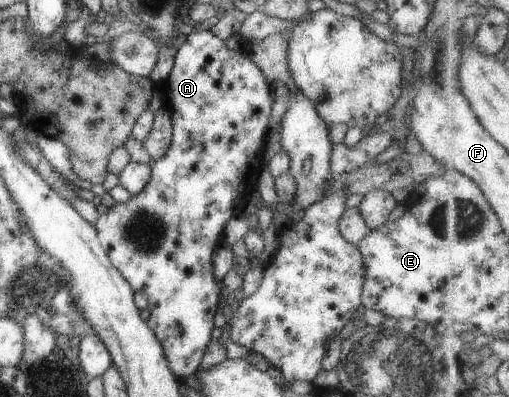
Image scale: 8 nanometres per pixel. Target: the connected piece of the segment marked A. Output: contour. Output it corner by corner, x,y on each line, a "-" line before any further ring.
203,30
201,32
192,32
187,35
187,40
181,44
181,48
177,50
175,62
172,66
171,72
167,81
162,86
164,88
164,101
169,110
172,129
173,140
169,144
163,158
152,160
151,178
145,185
145,188
139,194
131,195
131,198
125,203
115,202
115,206
108,208
105,214
99,215
95,230
97,230
97,238
104,246
105,252
110,255
111,264
121,274
123,278
131,285
134,291
139,290
143,294
147,294
148,309
150,312
149,318
146,320
149,328
155,333
158,341
163,347
163,352
169,361
172,373
180,380
185,380
191,375
195,375
201,365
203,356
208,348
209,340
211,340
211,330
213,330
213,318
219,310
219,300
221,300
221,292
223,282
219,282
213,275
213,260
212,256
216,250
224,243
224,229
227,222
236,215
244,213
246,205
250,201
250,195
257,184
257,179
261,168
265,165
263,161
264,146
269,136
269,116
272,112
274,101
270,96
271,90
267,86
267,80
264,78
260,65
251,60
247,56
247,52
242,50
230,50
225,44
225,40
216,36
210,30

